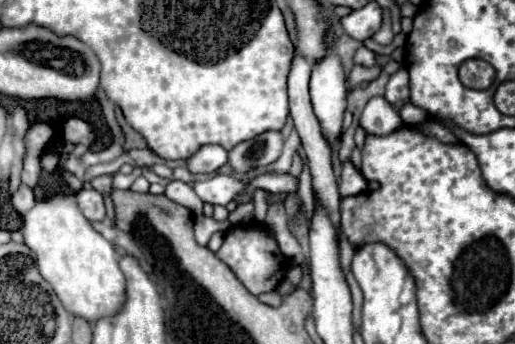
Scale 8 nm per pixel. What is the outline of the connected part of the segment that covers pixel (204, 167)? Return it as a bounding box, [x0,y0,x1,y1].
[187,145,229,173]

